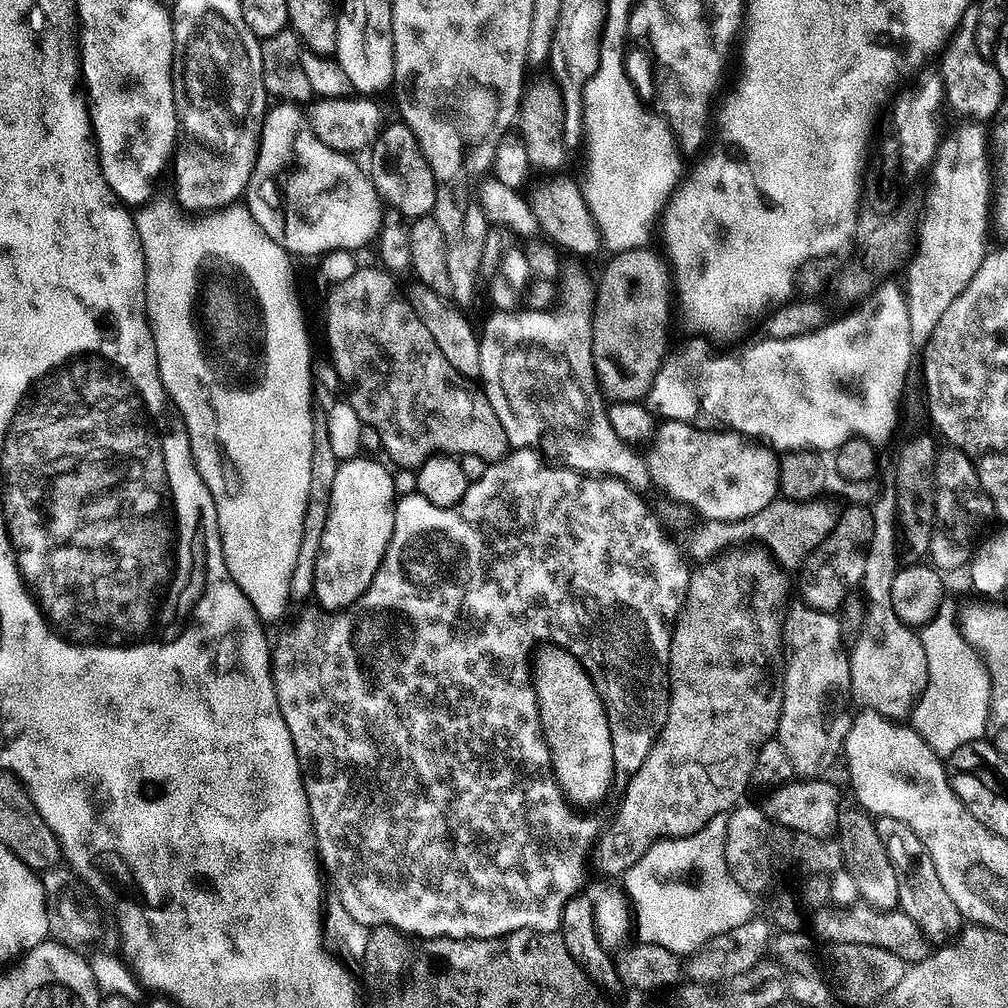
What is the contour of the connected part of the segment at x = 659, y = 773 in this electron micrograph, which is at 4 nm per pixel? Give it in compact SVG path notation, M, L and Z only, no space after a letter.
M737 546L729 551L722 552L712 560L705 560L699 565L700 568L691 573L688 577L688 589L684 604L680 608L680 615L676 617L672 625L672 641L670 642L670 662L668 663L668 713L662 730L656 736L652 744L650 754L638 766L638 770L627 777L628 785L620 796L620 805L612 816L612 825L600 836L600 841L593 843L590 848L590 864L601 872L604 878L620 878L625 872L650 850L650 846L661 838L673 836L689 836L706 822L715 816L722 816L732 811L737 804L745 799L744 791L748 784L753 783L752 771L754 762L758 762L758 750L767 740L773 739L778 730L778 722L782 714L782 698L784 697L784 662L786 653L784 651L784 613L790 603L788 597L788 576L772 559L767 551L756 546Z

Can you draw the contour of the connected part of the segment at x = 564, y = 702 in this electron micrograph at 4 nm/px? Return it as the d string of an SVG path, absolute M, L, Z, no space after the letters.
M543 647L534 660L534 683L540 707L540 728L550 750L552 773L565 795L576 802L602 797L614 777L612 735L604 703L588 672L571 651Z

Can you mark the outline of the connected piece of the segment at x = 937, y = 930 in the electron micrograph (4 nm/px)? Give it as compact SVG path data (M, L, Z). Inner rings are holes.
M882 816L876 820L878 838L882 838L882 846L886 846L886 854L890 854L890 866L894 866L894 878L898 878L898 908L914 918L918 926L928 935L929 941L948 942L961 931L962 917L958 906L950 899L946 886L942 886L942 878L938 878L938 870L934 866L934 858L922 846L922 838L906 826L906 822L898 822L898 818Z

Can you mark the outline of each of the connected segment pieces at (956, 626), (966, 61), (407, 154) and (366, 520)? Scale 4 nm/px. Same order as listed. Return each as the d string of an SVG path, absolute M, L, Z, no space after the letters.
M945 598L941 602L939 610L928 624L919 629L918 635L922 642L922 650L926 652L928 681L924 689L920 691L915 708L912 709L910 724L915 728L916 733L936 751L937 756L947 758L960 746L985 739L984 731L988 728L992 707L990 674L984 665L984 659L973 650L970 641L964 637L964 629L958 619L958 608L956 612L956 604L952 598Z
M976 7L967 8L956 31L948 37L948 43L942 49L938 71L944 79L947 107L961 112L964 115L961 117L988 122L988 119L991 121L1001 111L1000 103L1004 100L1006 82L998 74L996 65L991 60L982 58L982 54L978 54L978 46L974 46L974 26L977 22L978 10Z
M403 122L395 123L396 124L389 123L380 129L380 134L376 137L376 141L372 143L370 149L372 161L366 164L367 171L371 175L372 184L376 188L379 199L383 201L385 205L388 203L387 207L391 209L391 211L399 212L401 217L404 218L429 215L436 201L436 179L430 170L430 162L426 162L426 158L418 146L418 138L414 138L414 134Z
M361 454L353 460L341 460L338 474L334 474L334 490L330 490L330 518L326 518L312 587L312 596L323 611L340 612L362 598L386 554L386 546L394 530L398 495L393 473L389 465L384 464Z

